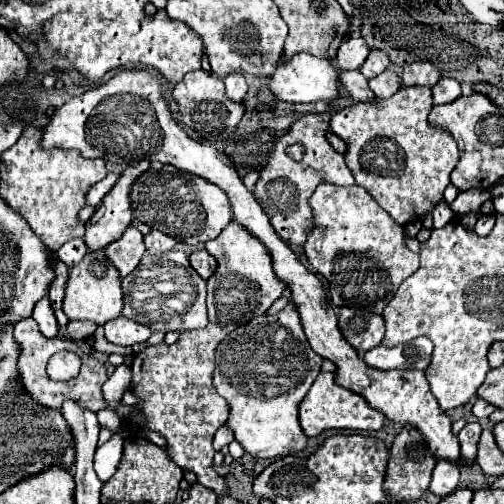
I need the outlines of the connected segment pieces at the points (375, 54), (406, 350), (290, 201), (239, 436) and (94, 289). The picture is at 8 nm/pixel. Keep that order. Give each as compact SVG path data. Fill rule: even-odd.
M370 50L366 62L360 66L360 72L362 72L368 80L372 80L372 78L378 76L380 72L388 70L388 66L390 66L390 60L386 58L386 54L382 54L380 50Z
M420 336L416 340L398 344L398 346L376 346L366 352L364 360L376 370L426 370L434 352L434 344Z
M310 114L300 116L284 136L278 138L274 150L270 152L268 164L260 170L260 178L256 182L256 188L252 190L254 198L262 206L262 210L268 214L270 224L278 232L278 236L286 244L298 244L302 246L306 242L306 234L310 232L310 204L308 198L316 190L318 184L330 182L330 184L354 184L354 176L348 170L344 156L338 154L330 142L326 140L326 134L330 132L330 116L328 114ZM302 142L306 146L306 154L300 162L292 160L286 154L286 148L290 144Z
M288 302L288 306L278 316L264 314L250 320L246 326L240 326L234 332L230 332L228 338L218 344L214 388L222 398L228 400L230 418L226 424L234 430L236 440L242 444L242 448L248 454L258 458L276 458L276 456L302 452L306 448L308 436L300 426L298 406L306 396L306 392L310 390L316 376L320 374L322 362L324 358L318 356L314 350L310 350L294 302Z
M104 250L88 252L80 264L70 270L64 296L64 314L70 320L90 320L96 324L106 324L120 316L123 309L123 291L120 288L120 272L104 256Z

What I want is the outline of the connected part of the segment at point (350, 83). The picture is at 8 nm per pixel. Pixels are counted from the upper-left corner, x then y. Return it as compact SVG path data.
M340 70L338 72L338 82L352 96L354 102L358 102L358 100L364 102L364 100L374 98L374 94L370 94L368 80L358 70Z

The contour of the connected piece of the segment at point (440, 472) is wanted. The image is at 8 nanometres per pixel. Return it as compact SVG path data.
M440 458L436 468L434 468L434 474L432 474L430 490L438 496L448 496L456 490L458 476L460 476L460 464Z

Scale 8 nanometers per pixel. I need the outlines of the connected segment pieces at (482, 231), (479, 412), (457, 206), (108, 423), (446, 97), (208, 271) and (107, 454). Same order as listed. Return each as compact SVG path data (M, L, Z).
M480 214L480 216L478 216L478 222L476 222L476 226L474 226L474 232L476 232L478 236L486 236L492 228L494 228L494 216L492 216L492 214L490 214L490 216Z
M476 398L474 406L472 406L472 414L474 414L476 418L488 418L494 410L496 410L496 406L492 406L490 402L486 402L484 398Z
M466 190L466 192L458 194L458 198L450 204L450 208L454 210L454 214L458 218L462 218L470 212L480 212L480 206L490 198L492 196L488 190Z
M98 410L96 416L98 416L98 422L100 422L102 426L110 428L112 432L118 432L118 430L120 430L120 418L118 418L112 410Z
M440 78L438 84L432 88L434 104L448 104L454 102L458 96L462 96L460 82L454 78Z
M206 250L192 252L188 260L190 260L192 268L194 268L204 280L208 280L208 278L214 274L214 270L216 270L216 260L214 260Z
M114 434L106 444L96 448L94 472L98 474L98 478L102 482L106 482L116 472L116 466L122 458L122 444L124 444L124 440L118 438L118 434Z

